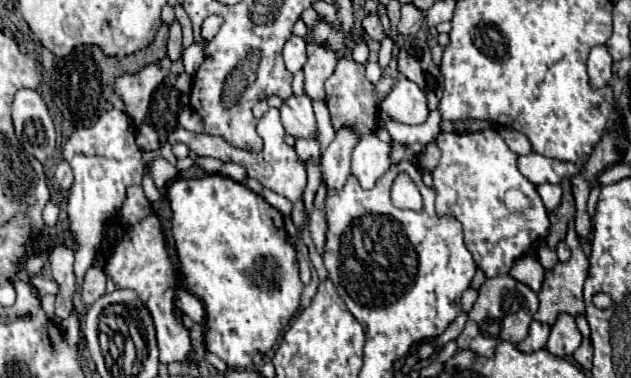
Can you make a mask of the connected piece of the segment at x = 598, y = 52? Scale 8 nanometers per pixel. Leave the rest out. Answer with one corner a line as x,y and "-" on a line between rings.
596,45
588,57
588,73
594,89
604,87
612,79
612,57
606,45

